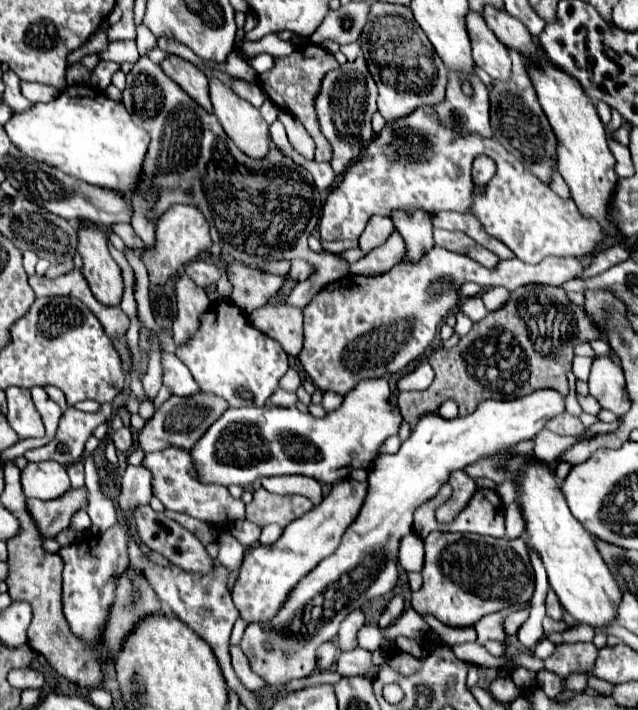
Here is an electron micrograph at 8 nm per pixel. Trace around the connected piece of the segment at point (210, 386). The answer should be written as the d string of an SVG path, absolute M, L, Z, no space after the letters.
M218 299L200 315L200 327L188 342L176 350L204 393L222 397L230 407L262 407L278 389L280 377L288 371L288 355L280 345L258 331L246 313L230 299Z

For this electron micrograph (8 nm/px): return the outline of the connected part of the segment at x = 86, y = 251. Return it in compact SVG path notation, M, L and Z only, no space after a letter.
M90 223L88 229L78 229L78 253L82 255L82 273L102 305L120 305L124 279L118 263L112 259L106 233Z

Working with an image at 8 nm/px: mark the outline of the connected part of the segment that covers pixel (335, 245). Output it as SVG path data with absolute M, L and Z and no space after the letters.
M322 241L322 247L334 253L342 253L350 247L358 247L358 241Z

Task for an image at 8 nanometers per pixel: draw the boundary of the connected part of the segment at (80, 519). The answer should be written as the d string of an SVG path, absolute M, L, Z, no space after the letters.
M82 509L82 511L76 513L76 517L74 517L74 521L72 521L70 527L72 529L78 529L78 531L84 531L84 529L90 529L90 525L92 525L92 521L90 521L86 509Z

